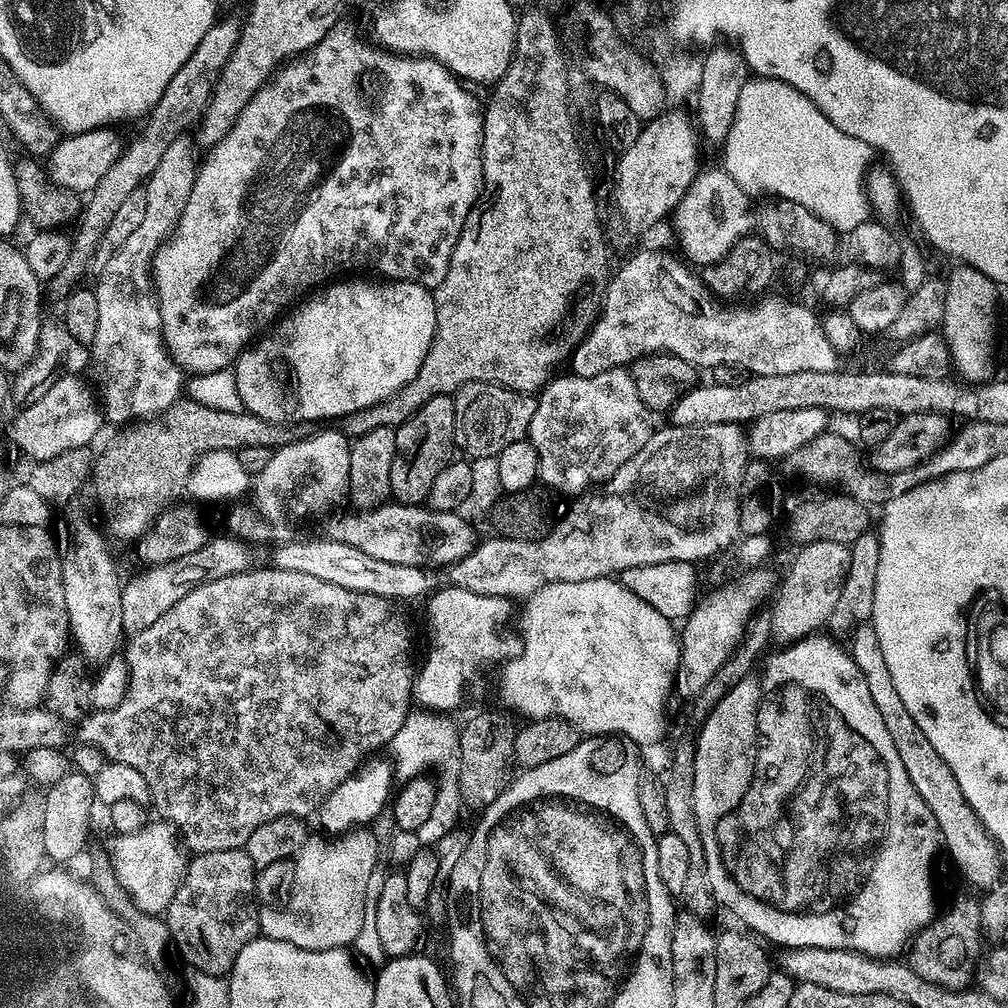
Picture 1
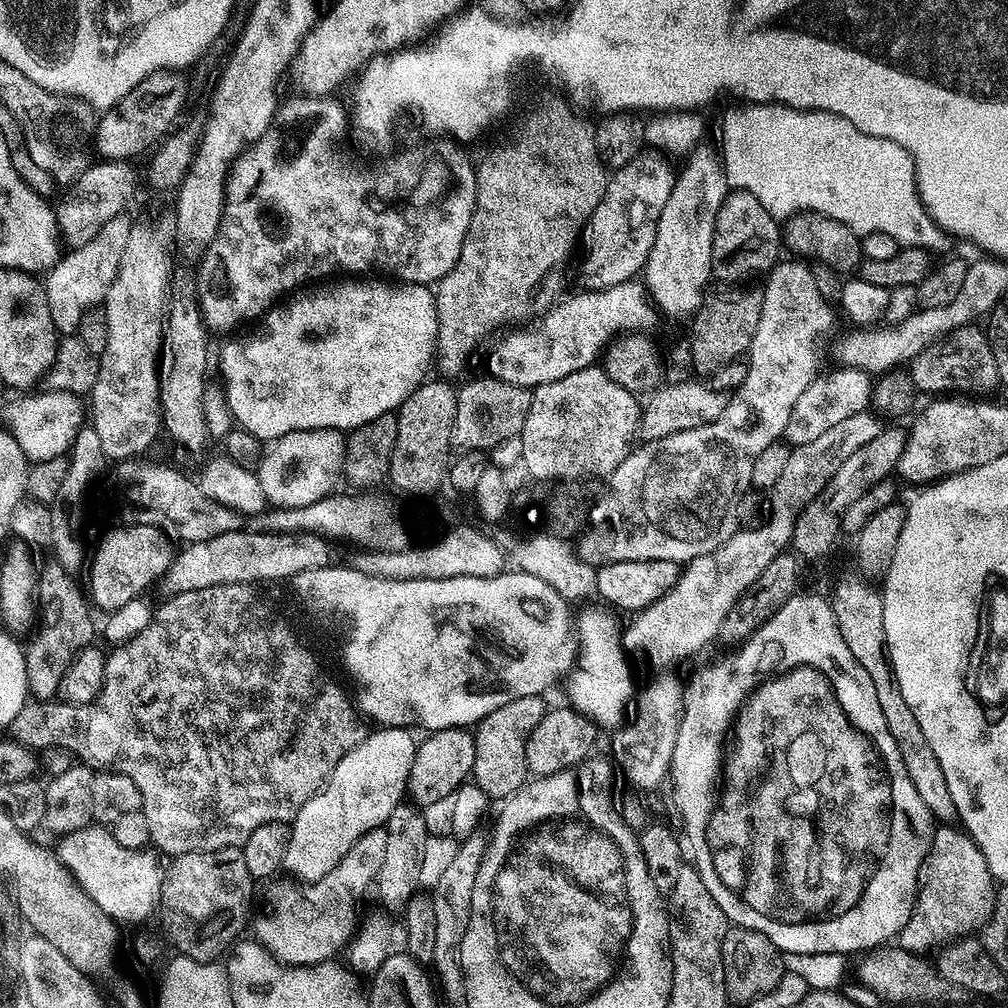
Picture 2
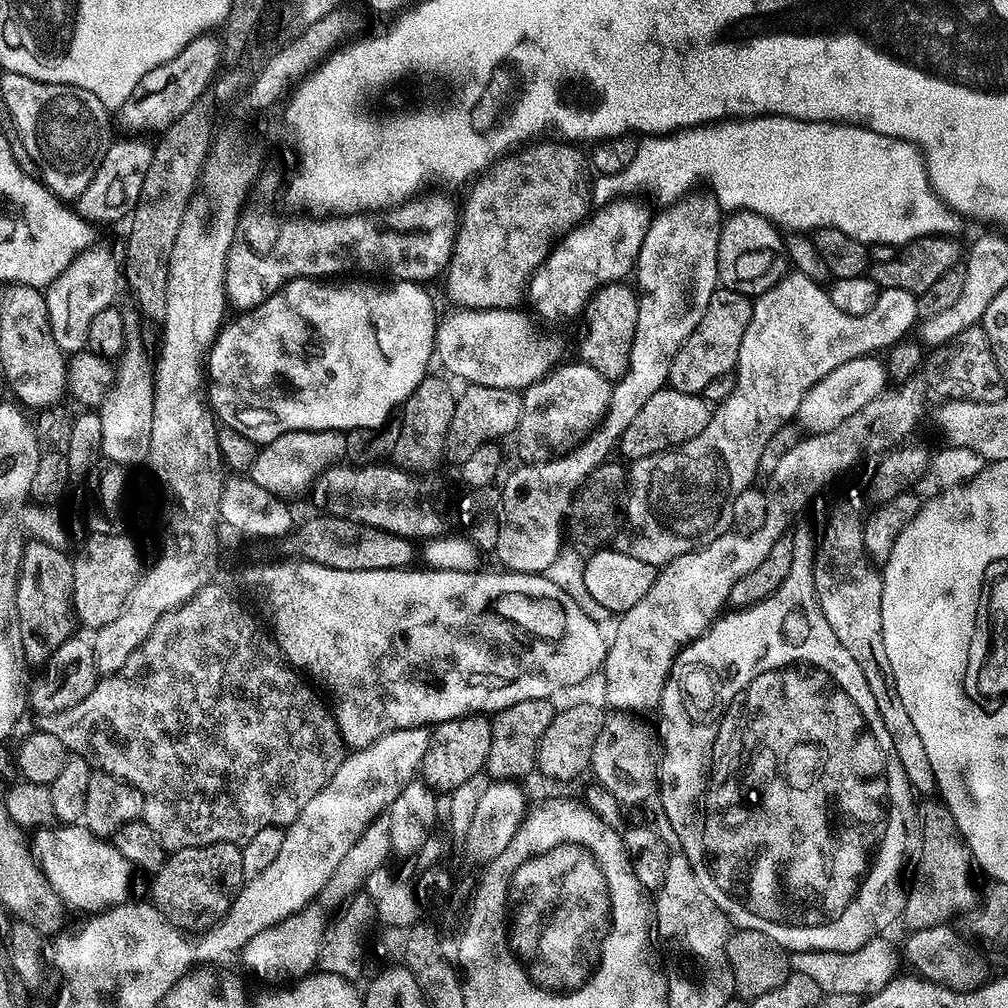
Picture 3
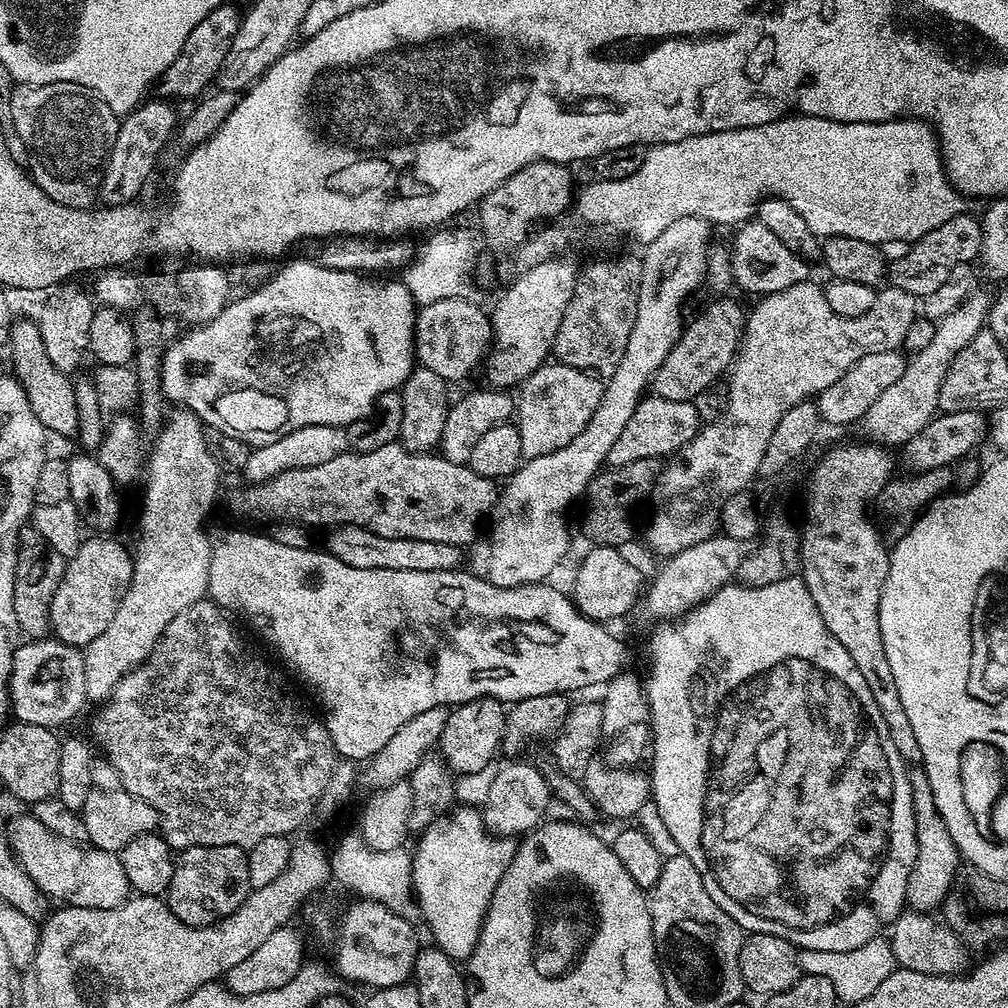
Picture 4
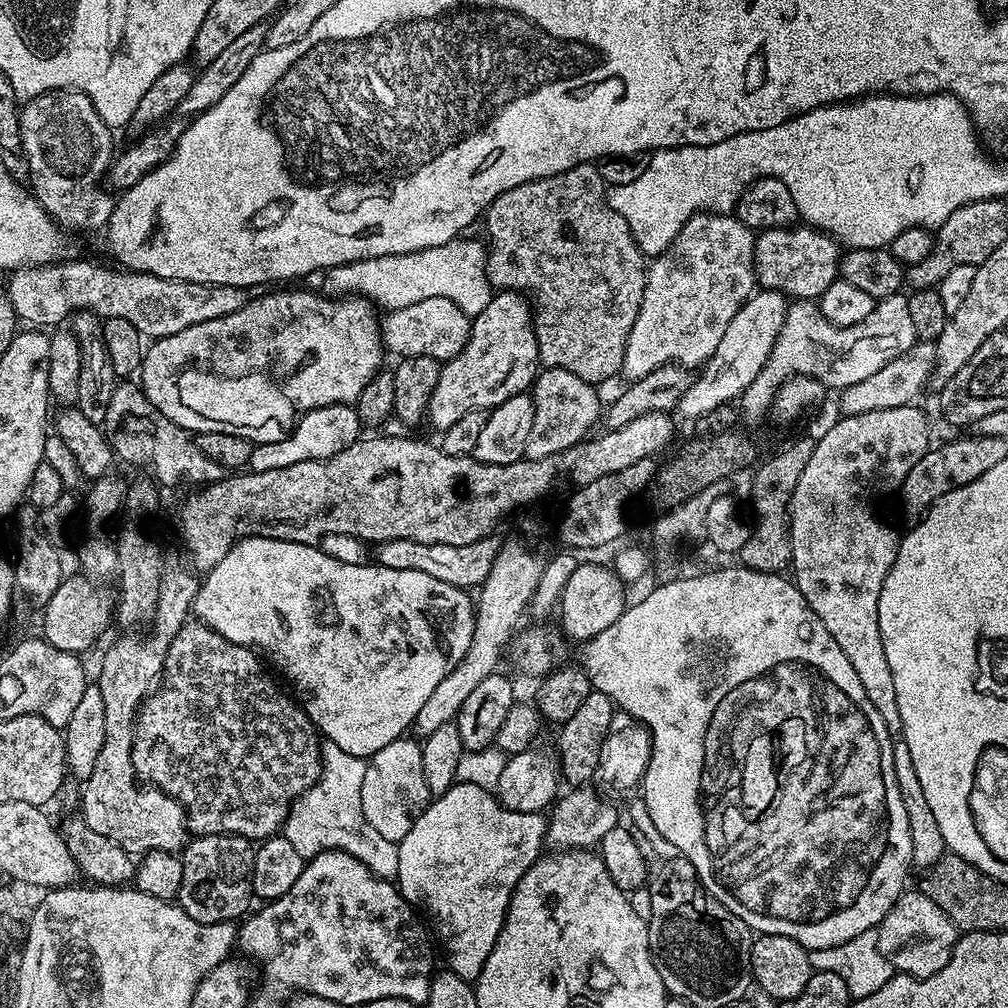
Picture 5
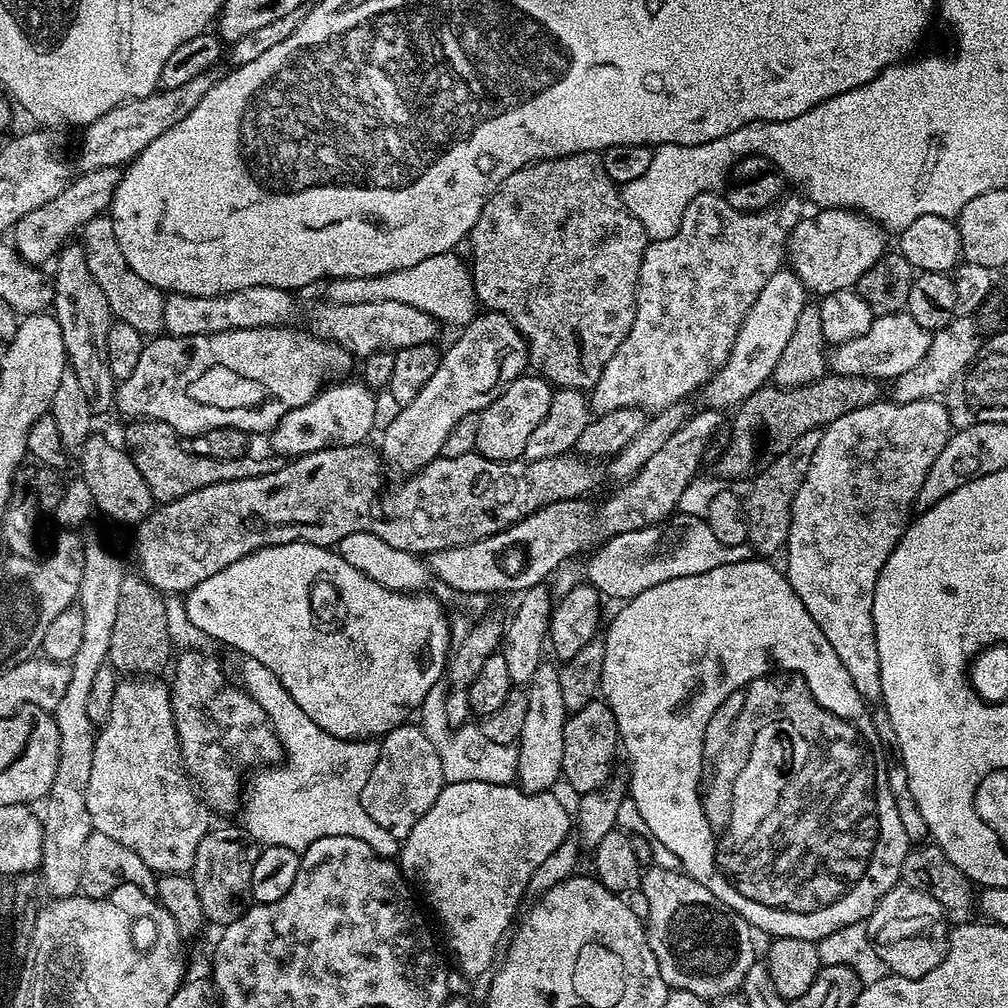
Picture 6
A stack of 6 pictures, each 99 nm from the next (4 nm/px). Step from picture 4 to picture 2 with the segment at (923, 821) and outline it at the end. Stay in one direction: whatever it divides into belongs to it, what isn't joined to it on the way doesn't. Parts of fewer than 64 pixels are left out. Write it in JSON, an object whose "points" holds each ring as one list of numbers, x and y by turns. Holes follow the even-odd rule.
{"points":[[940,826,932,833,932,845,928,848,928,859,922,869,922,879,918,884,916,905,912,908,912,916,902,926,898,937,899,947,908,952,929,954,935,948,943,949,958,940,979,933,992,917,996,905,997,881,992,875,990,866,982,854,980,847,975,844,967,832,956,826]]}

